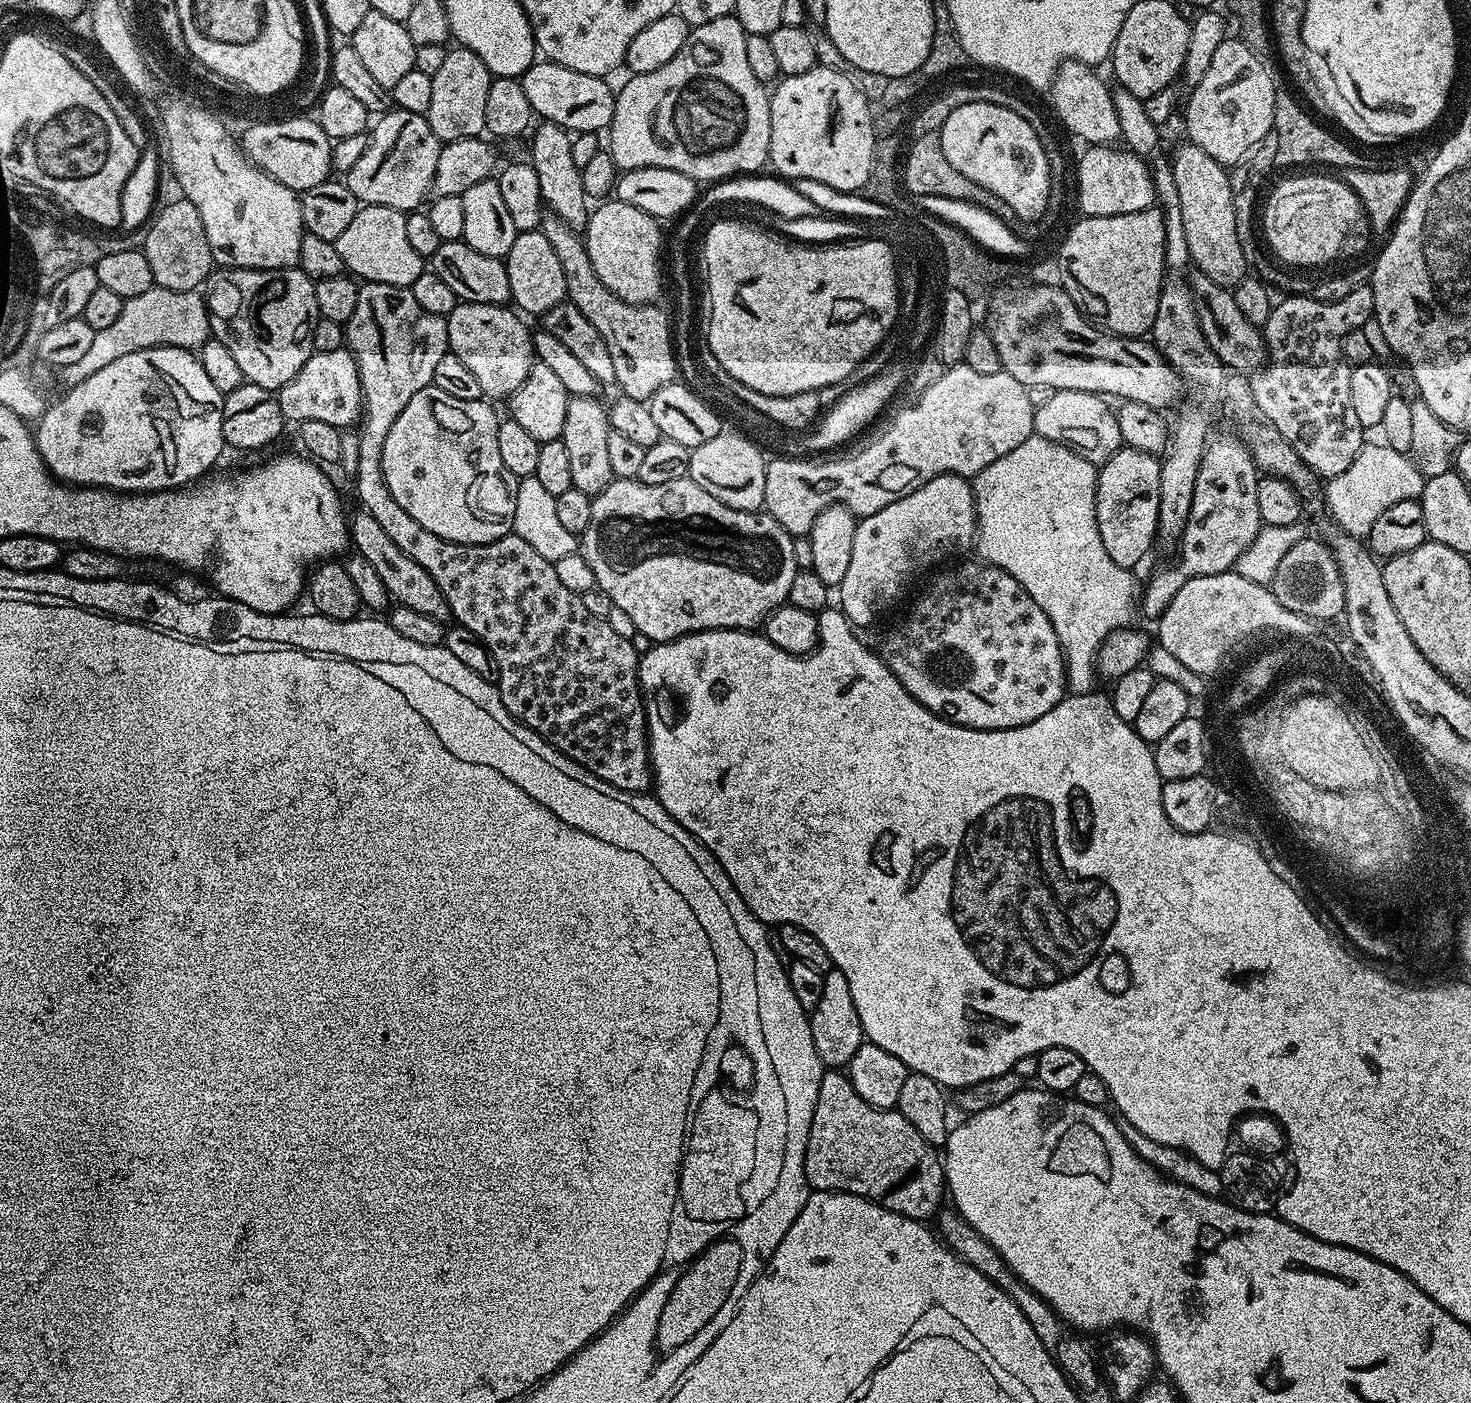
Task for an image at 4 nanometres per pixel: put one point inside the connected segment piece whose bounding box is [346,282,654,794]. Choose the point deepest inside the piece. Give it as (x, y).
(570, 677)

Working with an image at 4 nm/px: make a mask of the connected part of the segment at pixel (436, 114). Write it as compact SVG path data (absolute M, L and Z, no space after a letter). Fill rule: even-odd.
M452 46L448 48L446 59L438 74L432 76L432 93L430 110L426 113L430 122L430 130L442 142L461 140L471 136L480 136L485 131L486 97L490 94L493 74L469 48Z

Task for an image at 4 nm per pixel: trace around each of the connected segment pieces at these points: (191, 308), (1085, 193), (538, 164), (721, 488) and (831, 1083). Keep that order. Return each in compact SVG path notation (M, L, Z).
M152 287L146 294L129 296L122 306L122 314L106 330L98 330L92 343L81 359L71 366L59 369L58 376L64 386L71 386L90 378L110 362L122 358L122 354L134 354L143 348L186 348L198 350L210 338L208 327L208 306L199 291L179 292L165 288Z
M1089 145L1084 151L1076 172L1078 204L1084 216L1114 217L1155 205L1151 167L1143 157L1113 145Z
M547 122L537 123L531 136L530 163L534 174L538 174L538 186L542 190L545 205L550 209L551 215L557 216L571 228L583 229L587 225L590 215L590 200L584 194L580 168L574 166L571 154L572 136L562 126Z
M721 430L710 442L691 449L692 457L688 467L687 479L693 480L706 494L714 494L718 502L734 506L734 510L758 512L764 508L766 498L766 463L762 448L739 431Z
M828 1070L825 1071L822 1078L822 1086L818 1086L818 1102L814 1106L814 1118L810 1122L810 1134L806 1142L806 1154L804 1155L804 1169L806 1170L806 1178L808 1179L809 1189L817 1192L849 1192L855 1196L866 1198L870 1202L874 1202L878 1206L882 1206L886 1210L894 1210L898 1214L902 1214L911 1220L928 1222L941 1211L940 1203L946 1200L946 1185L944 1182L944 1165L941 1157L938 1155L937 1149L926 1142L926 1138L922 1138L922 1134L918 1134L918 1130L914 1130L914 1126L910 1126L910 1122L906 1122L906 1118L902 1118L902 1114L895 1110L881 1110L870 1106L858 1094L858 1090L854 1090L854 1086L850 1082L850 1078L843 1071Z

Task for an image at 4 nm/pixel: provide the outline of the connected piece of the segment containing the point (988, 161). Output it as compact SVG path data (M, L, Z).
M967 102L950 114L950 118L941 124L939 133L942 154L946 154L946 159L950 161L950 166L954 166L954 170L966 174L970 182L990 190L990 194L994 194L1002 203L1010 206L1010 210L1014 210L1018 218L1036 222L1039 216L1045 215L1047 198L1050 195L1050 166L1047 164L1046 152L1038 140L1038 135L1021 114L1016 114L1006 106L995 105L994 102Z

